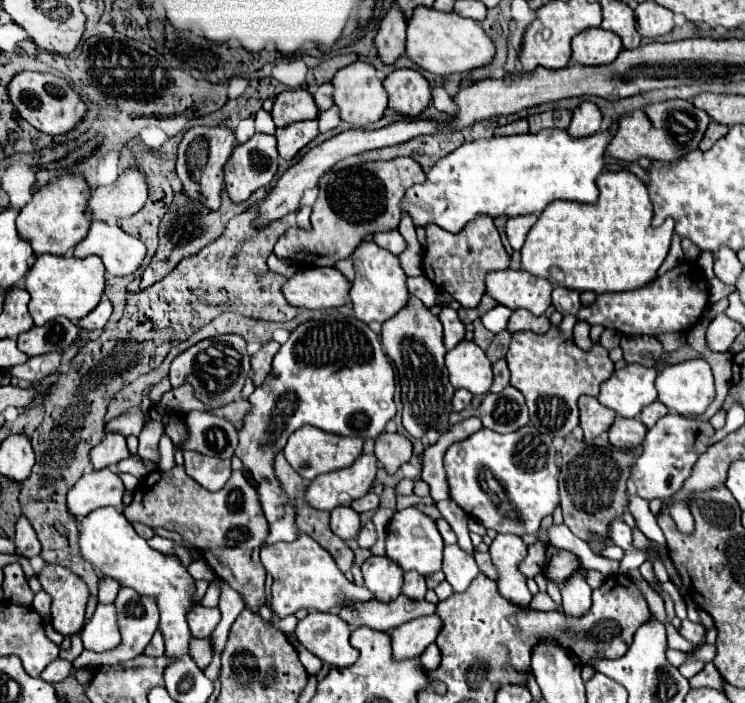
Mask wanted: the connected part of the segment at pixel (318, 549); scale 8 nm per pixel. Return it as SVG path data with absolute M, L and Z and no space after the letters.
M299 532L297 540L293 542L277 542L261 546L261 562L265 570L273 576L271 604L273 612L277 612L279 618L295 614L301 608L329 612L335 606L345 606L345 602L349 604L359 600L373 600L373 594L369 594L365 586L349 582L337 568L333 556L303 532Z

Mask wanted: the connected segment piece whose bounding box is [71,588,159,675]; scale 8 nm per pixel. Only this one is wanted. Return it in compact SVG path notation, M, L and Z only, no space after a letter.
M121 588L113 604L115 604L115 610L117 610L117 624L119 624L119 632L121 632L121 644L117 648L101 652L101 654L84 649L81 655L73 661L71 675L74 675L73 670L87 664L103 666L103 664L115 664L115 662L125 662L125 660L137 658L139 654L143 654L145 646L151 642L151 638L157 630L157 618L159 618L153 598L139 596L135 590L129 590L129 588Z

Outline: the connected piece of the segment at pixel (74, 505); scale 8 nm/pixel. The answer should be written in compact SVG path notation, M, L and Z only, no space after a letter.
M109 468L91 470L79 478L73 490L69 490L67 506L71 514L83 518L85 514L101 506L119 508L123 504L123 494L125 486L115 472L111 472Z

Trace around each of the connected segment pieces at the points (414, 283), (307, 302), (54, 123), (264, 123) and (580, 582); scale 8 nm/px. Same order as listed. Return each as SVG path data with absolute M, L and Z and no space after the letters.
M409 276L407 278L407 288L409 288L409 294L417 296L425 306L433 306L437 302L437 286L433 286L425 276Z
M337 268L299 270L283 286L289 304L299 308L337 308L349 302L351 282Z
M31 70L19 72L9 82L7 94L13 106L19 110L21 118L25 118L31 126L47 134L63 134L71 130L87 112L85 104L81 102L79 94L71 88L71 84L53 74L41 74L41 72L31 72Z
M259 110L257 116L255 116L255 130L257 130L257 132L273 134L273 126L275 126L273 116L271 116L269 112L265 112L265 110Z
M573 578L573 582L569 582L569 586L565 586L565 590L561 590L561 594L563 594L563 612L567 616L581 618L589 612L591 588L585 582L585 578Z

